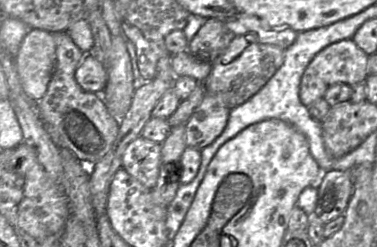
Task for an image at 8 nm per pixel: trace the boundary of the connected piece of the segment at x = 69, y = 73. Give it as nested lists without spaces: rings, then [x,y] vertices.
[[[56,31],[56,32],[51,32],[51,33],[52,33],[52,36],[53,36],[54,42],[55,42],[56,62],[55,62],[55,67],[52,72],[50,81],[47,86],[46,93],[44,94],[44,96],[41,99],[36,101],[37,113],[40,116],[40,118],[42,119],[43,123],[51,126],[57,132],[58,137],[60,138],[60,143],[63,148],[67,148],[68,150],[70,150],[80,161],[89,161],[91,163],[96,163],[110,149],[111,145],[113,144],[114,140],[117,137],[117,134],[118,134],[118,131],[120,128],[120,124],[109,114],[101,94],[97,94],[97,93],[93,93],[93,92],[86,92],[79,86],[79,84],[75,80],[75,71],[87,54],[84,53],[80,48],[78,48],[76,46],[76,44],[73,42],[72,38],[69,36],[69,34],[66,31]]]

